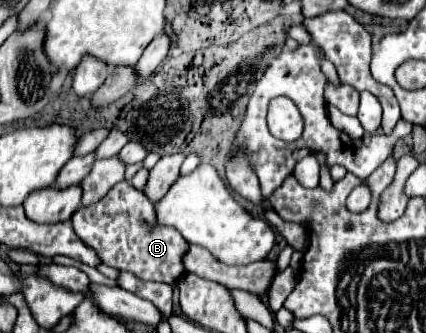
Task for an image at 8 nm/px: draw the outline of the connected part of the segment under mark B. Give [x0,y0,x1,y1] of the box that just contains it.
[72,182,188,284]

